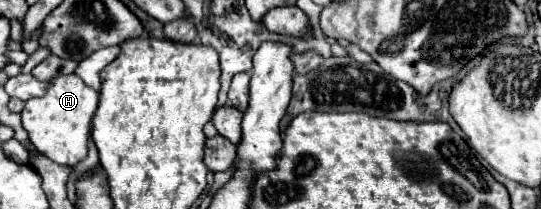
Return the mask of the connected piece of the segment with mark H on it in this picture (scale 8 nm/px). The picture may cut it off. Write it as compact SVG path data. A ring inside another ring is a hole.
M60 74L48 80L44 96L30 98L22 110L22 126L30 142L50 160L66 166L76 166L88 154L90 120L98 106L98 92L82 82L76 74Z

